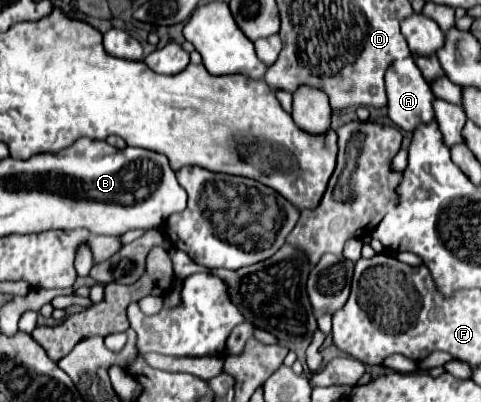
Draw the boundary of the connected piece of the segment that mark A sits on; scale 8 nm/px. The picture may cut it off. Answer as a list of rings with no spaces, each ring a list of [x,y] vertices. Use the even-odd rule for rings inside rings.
[[[411,57],[397,59],[387,67],[385,89],[387,89],[387,115],[399,129],[413,131],[419,123],[427,123],[427,121],[435,119],[433,107],[431,107],[431,101],[435,97],[431,93],[429,83],[425,81],[425,77],[421,75],[421,71],[417,69],[417,65],[413,63]]]

